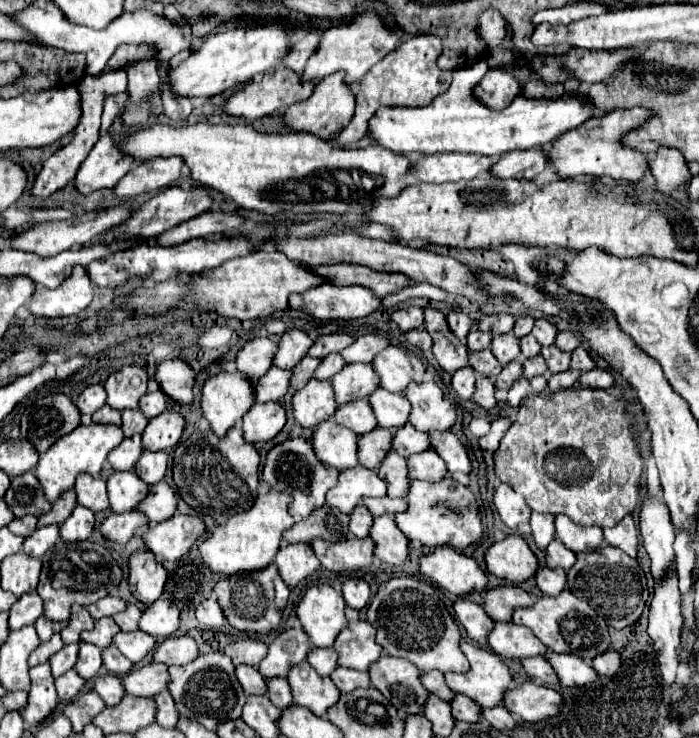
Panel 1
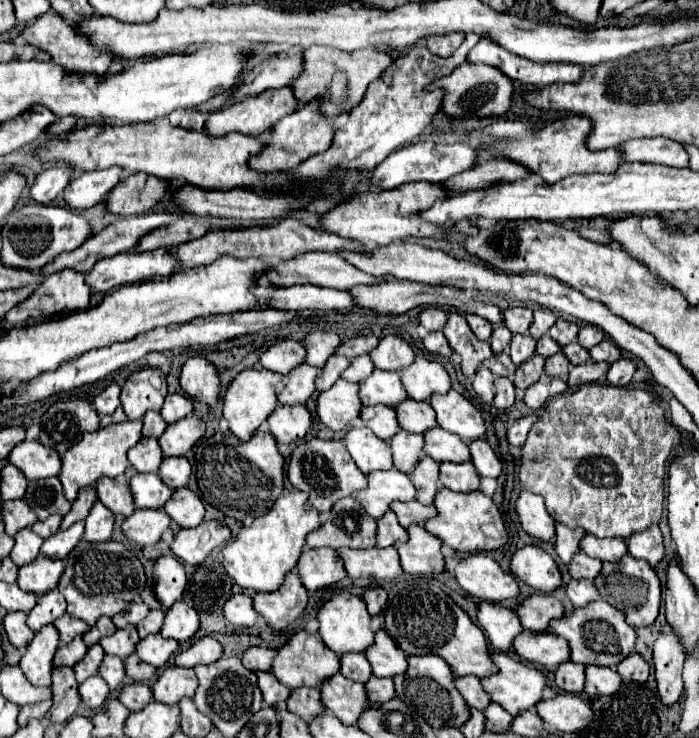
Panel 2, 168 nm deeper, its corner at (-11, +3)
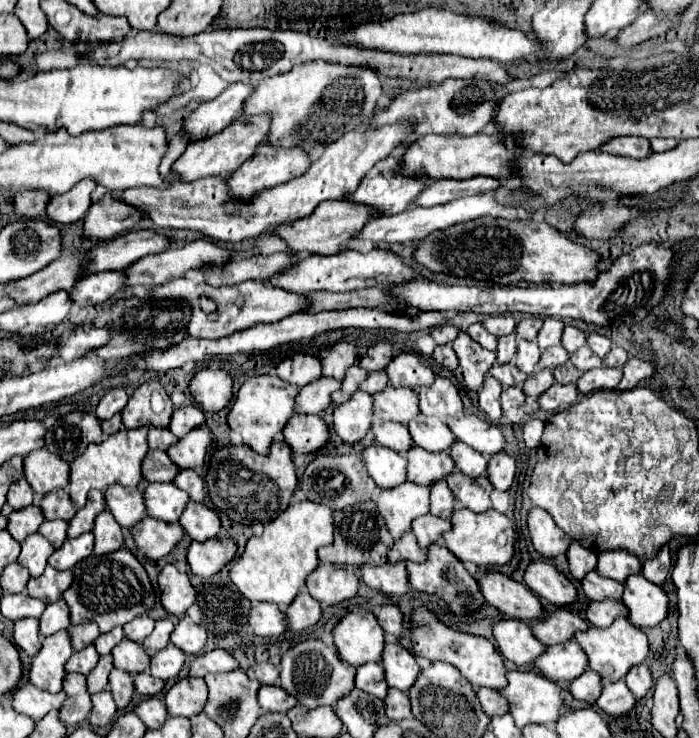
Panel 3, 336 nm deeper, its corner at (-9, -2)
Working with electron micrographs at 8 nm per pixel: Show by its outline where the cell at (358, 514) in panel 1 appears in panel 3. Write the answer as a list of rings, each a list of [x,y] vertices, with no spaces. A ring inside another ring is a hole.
[[[405,532],[405,536],[401,536],[393,548],[387,554],[389,562],[397,562],[397,560],[413,560],[413,562],[425,562],[425,550],[421,550],[417,546],[417,540],[413,538],[413,532]]]

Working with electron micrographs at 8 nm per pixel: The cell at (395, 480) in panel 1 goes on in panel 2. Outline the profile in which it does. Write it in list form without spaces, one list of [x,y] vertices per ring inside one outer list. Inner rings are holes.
[[[423,457],[415,471],[411,473],[411,479],[417,487],[417,501],[423,505],[433,505],[433,499],[439,491],[439,463],[433,461],[431,457]]]

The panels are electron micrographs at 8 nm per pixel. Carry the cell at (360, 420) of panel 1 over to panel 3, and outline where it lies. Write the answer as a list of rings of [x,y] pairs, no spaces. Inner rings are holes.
[[[375,422],[371,426],[371,432],[375,434],[375,440],[381,446],[387,446],[399,454],[405,454],[411,446],[413,440],[409,436],[409,430],[405,424],[393,424],[393,422]]]

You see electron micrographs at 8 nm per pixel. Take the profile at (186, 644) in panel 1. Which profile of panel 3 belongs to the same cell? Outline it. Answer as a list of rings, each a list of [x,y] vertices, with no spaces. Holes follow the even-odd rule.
[[[215,648],[211,652],[205,652],[193,658],[189,666],[189,676],[205,676],[209,672],[231,672],[235,668],[239,668],[237,660],[229,652]]]

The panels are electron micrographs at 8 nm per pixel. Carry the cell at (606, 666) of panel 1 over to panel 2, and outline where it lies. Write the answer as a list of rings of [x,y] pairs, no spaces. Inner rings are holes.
[[[631,653],[627,659],[623,659],[623,663],[619,663],[617,673],[623,681],[645,683],[649,679],[649,665],[639,653]]]

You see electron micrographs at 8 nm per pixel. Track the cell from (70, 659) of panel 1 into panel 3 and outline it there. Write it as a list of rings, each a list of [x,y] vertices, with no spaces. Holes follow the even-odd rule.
[[[111,654],[101,656],[97,666],[93,668],[93,672],[87,674],[87,690],[89,690],[89,694],[95,694],[95,692],[101,692],[101,690],[107,688],[107,676],[109,676],[111,668],[113,668]]]

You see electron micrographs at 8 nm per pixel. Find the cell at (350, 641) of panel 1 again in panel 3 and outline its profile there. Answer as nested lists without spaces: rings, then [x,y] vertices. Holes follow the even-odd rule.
[[[387,642],[379,664],[385,670],[387,684],[397,690],[409,690],[409,686],[413,686],[413,680],[417,680],[421,672],[413,654],[407,648],[403,648],[401,644]]]

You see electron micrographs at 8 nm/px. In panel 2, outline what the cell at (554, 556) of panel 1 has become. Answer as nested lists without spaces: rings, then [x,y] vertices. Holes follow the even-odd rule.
[[[575,553],[571,565],[569,565],[569,573],[573,579],[589,579],[593,581],[599,573],[601,573],[601,561],[599,559],[591,559],[583,553]]]

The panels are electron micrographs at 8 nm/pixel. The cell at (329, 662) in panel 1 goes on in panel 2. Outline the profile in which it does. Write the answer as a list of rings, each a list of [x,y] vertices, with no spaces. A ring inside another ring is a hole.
[[[363,653],[343,655],[341,657],[341,673],[351,681],[367,683],[367,679],[371,677],[371,665],[367,663],[367,657]]]

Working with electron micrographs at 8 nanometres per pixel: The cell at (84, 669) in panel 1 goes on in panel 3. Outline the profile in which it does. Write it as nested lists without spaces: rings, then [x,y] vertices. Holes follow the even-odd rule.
[[[117,668],[111,670],[109,674],[109,688],[111,688],[111,694],[115,698],[115,704],[119,708],[125,708],[133,696],[133,678],[129,676],[129,672],[121,672]]]

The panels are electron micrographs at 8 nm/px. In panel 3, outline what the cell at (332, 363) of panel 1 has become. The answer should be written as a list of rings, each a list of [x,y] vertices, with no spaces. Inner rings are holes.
[[[377,370],[377,372],[367,374],[367,378],[359,384],[359,390],[375,394],[375,392],[381,392],[385,386],[387,386],[387,376],[383,370]]]

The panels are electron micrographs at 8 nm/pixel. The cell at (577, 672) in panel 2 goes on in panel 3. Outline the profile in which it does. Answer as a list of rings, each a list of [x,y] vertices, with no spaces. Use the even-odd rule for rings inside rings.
[[[587,670],[585,674],[577,676],[577,678],[569,684],[569,692],[571,692],[573,698],[577,698],[577,700],[583,700],[583,702],[593,704],[593,702],[597,700],[597,696],[601,694],[601,678],[599,678],[593,670]]]

